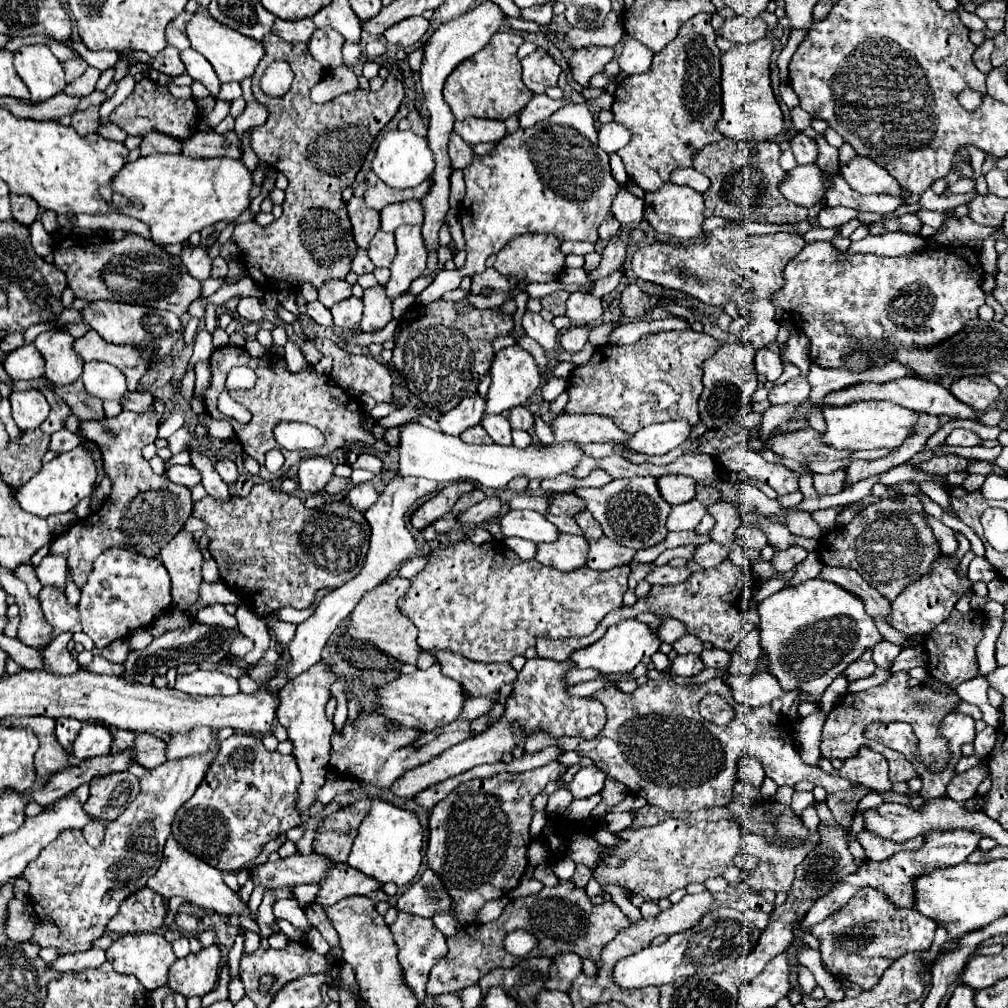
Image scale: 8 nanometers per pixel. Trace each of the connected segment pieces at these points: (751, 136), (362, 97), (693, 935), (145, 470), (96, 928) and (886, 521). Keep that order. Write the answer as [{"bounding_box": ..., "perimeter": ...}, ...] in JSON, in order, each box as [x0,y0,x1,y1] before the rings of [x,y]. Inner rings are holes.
[{"bounding_box":[717,38,783,142],"perimeter":[[[763,38],[751,44],[737,44],[721,56],[721,90],[723,90],[723,118],[717,124],[717,130],[725,138],[733,140],[755,140],[765,142],[773,140],[783,130],[783,114],[773,96],[769,80],[773,44]]]},{"bounding_box":[233,36,405,292],"perimeter":[[[265,36],[261,40],[265,56],[253,74],[253,96],[269,112],[265,124],[253,126],[251,148],[269,166],[283,172],[289,180],[283,202],[283,216],[269,226],[259,226],[255,220],[237,224],[233,240],[241,250],[241,262],[247,274],[259,284],[261,290],[279,292],[295,290],[303,282],[311,282],[319,288],[325,280],[345,280],[351,272],[351,260],[357,252],[353,240],[351,222],[341,200],[341,190],[355,182],[355,176],[381,128],[397,114],[405,96],[401,80],[393,74],[385,78],[381,90],[351,90],[335,100],[317,106],[309,100],[311,84],[317,84],[325,76],[325,68],[313,60],[305,44],[291,44],[277,36]],[[275,62],[289,62],[295,80],[291,90],[281,98],[263,96],[259,80],[265,68]],[[329,172],[329,174],[327,174]]]},{"bounding_box":[613,906,761,990],"perimeter":[[[719,906],[707,912],[693,928],[669,936],[661,946],[647,946],[633,956],[621,958],[621,962],[617,962],[613,968],[613,984],[617,984],[621,990],[637,990],[645,986],[663,986],[681,976],[715,974],[753,950],[759,936],[761,932],[743,914],[739,914],[735,908]]]},{"bounding_box":[51,398,193,588],"perimeter":[[[155,398],[149,412],[123,410],[119,416],[105,418],[103,422],[79,422],[79,436],[99,448],[105,476],[109,476],[113,482],[113,492],[103,502],[103,506],[91,516],[73,524],[65,534],[57,536],[51,548],[51,552],[67,554],[67,564],[79,588],[85,584],[95,558],[107,548],[121,546],[147,556],[157,556],[159,550],[183,528],[191,514],[193,502],[189,488],[173,484],[165,476],[157,476],[141,456],[141,448],[157,438],[157,426],[159,418],[163,416],[163,408],[163,400]]]},{"bounding_box":[23,730,217,956],"perimeter":[[[213,730],[213,748],[209,752],[187,756],[185,760],[167,760],[161,768],[153,768],[147,776],[139,778],[139,796],[117,820],[109,822],[101,848],[91,848],[81,830],[65,830],[37,860],[27,864],[23,878],[29,882],[29,902],[37,918],[29,942],[41,948],[57,948],[59,956],[93,948],[93,942],[105,934],[107,922],[117,914],[121,900],[143,890],[153,872],[157,872],[175,812],[205,778],[209,764],[217,756],[217,748],[217,730]]]},{"bounding_box":[819,496,939,600],"perimeter":[[[905,496],[905,502],[881,500],[863,508],[847,526],[835,528],[819,538],[819,558],[825,566],[853,568],[877,588],[887,600],[895,600],[901,590],[919,580],[931,570],[931,562],[939,556],[939,544],[923,544],[917,538],[917,530],[931,530],[923,516],[923,504],[915,496]]]}]

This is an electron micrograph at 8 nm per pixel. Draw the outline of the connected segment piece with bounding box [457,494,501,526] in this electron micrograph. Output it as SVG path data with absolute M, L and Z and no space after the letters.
M489 494L483 502L471 506L467 512L459 514L457 520L461 520L465 526L479 526L479 524L483 524L485 520L493 518L493 516L499 512L499 508L501 508L501 500L499 500L499 496Z

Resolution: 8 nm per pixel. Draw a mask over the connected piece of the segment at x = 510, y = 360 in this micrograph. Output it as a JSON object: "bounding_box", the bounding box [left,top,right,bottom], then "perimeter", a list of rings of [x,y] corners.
{"bounding_box":[485,344,541,414],"perimeter":[[[519,344],[507,346],[495,354],[495,360],[491,366],[491,376],[493,376],[493,384],[487,392],[485,414],[501,414],[501,412],[507,412],[515,406],[525,404],[527,398],[537,390],[537,386],[541,382],[539,368],[537,368],[533,356],[527,350],[523,350]]]}

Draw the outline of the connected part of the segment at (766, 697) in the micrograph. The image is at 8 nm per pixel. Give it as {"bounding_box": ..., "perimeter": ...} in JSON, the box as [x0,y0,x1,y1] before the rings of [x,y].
{"bounding_box":[723,672,787,706],"perimeter":[[[753,672],[753,674],[723,674],[723,682],[731,688],[733,698],[745,706],[765,706],[771,704],[775,698],[787,694],[777,678],[773,678],[769,672]]]}

